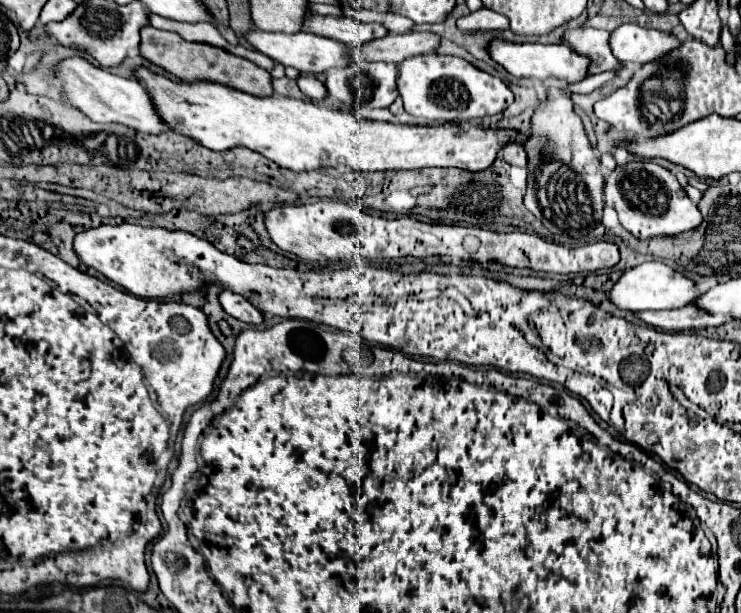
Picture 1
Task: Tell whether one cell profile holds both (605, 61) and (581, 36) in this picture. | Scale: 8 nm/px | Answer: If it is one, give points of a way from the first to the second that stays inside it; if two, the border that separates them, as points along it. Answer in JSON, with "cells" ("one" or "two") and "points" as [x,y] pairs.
{"cells":"one","points":[[597,48]]}

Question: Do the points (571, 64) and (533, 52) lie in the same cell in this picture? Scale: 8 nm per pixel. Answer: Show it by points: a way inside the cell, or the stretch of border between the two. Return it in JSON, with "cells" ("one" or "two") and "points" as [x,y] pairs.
{"cells":"one","points":[[552,60]]}

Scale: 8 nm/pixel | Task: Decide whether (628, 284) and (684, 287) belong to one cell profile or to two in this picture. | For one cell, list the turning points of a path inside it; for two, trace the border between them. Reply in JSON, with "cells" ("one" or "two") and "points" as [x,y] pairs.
{"cells":"one","points":[[656,284]]}

